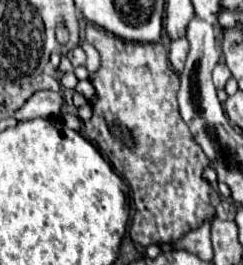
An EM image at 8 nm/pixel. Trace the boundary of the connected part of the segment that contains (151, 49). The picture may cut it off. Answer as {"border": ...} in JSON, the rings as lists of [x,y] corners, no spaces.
{"border":[[[94,24],[86,26],[86,42],[100,52],[102,64],[96,74],[90,74],[90,82],[96,88],[96,104],[92,106],[92,118],[84,122],[84,130],[132,188],[136,214],[132,218],[130,238],[142,246],[174,244],[184,234],[196,230],[204,220],[214,218],[214,208],[220,204],[220,194],[202,178],[202,172],[210,160],[194,142],[186,122],[180,118],[176,102],[180,80],[168,64],[168,52],[162,44],[128,42]]]}

